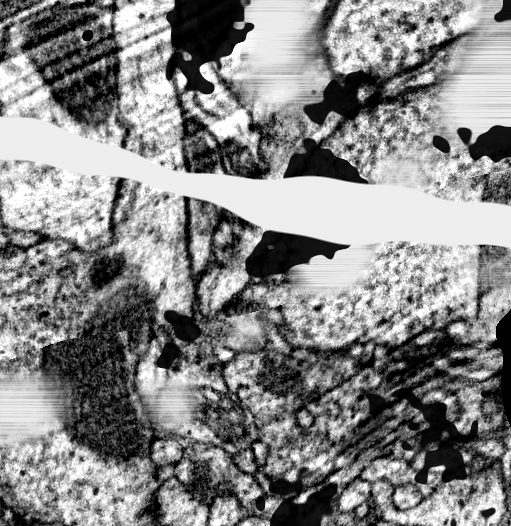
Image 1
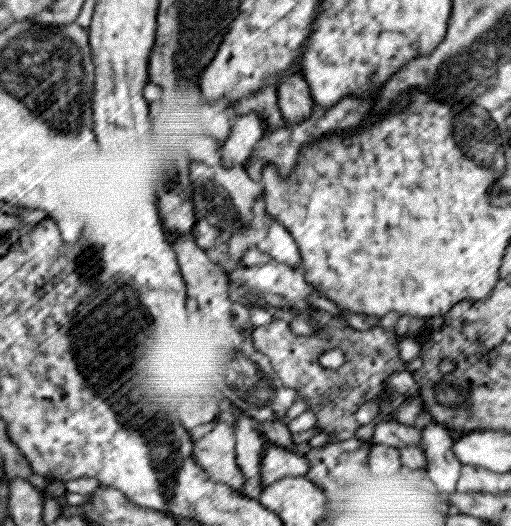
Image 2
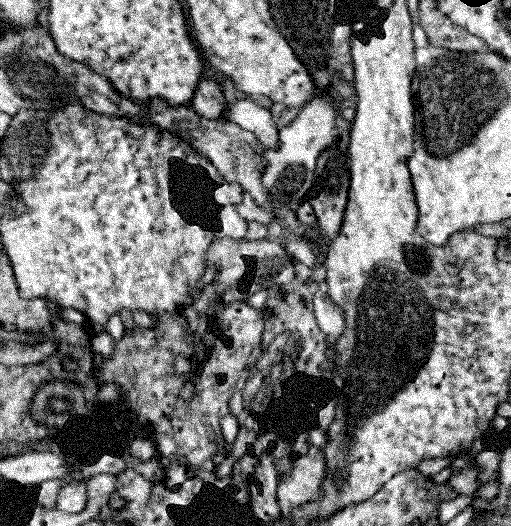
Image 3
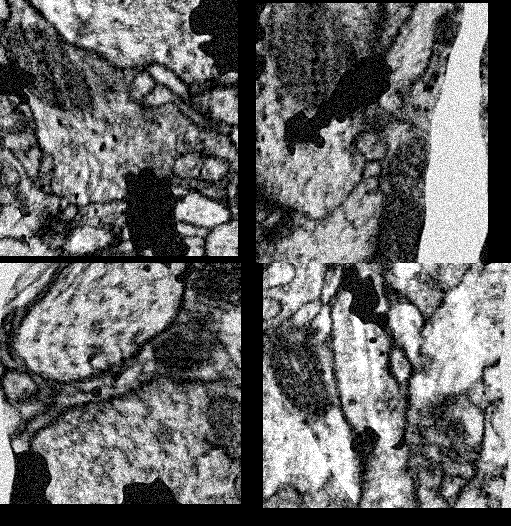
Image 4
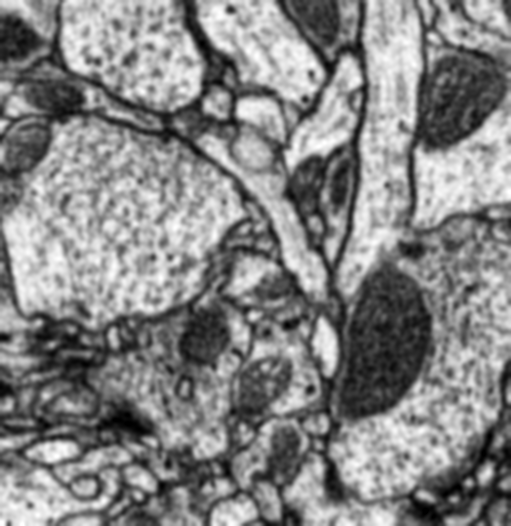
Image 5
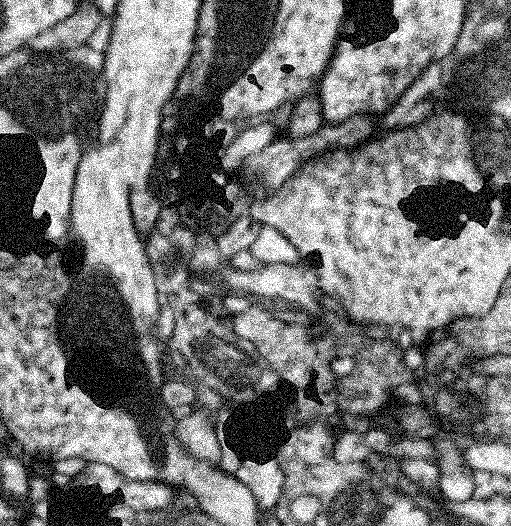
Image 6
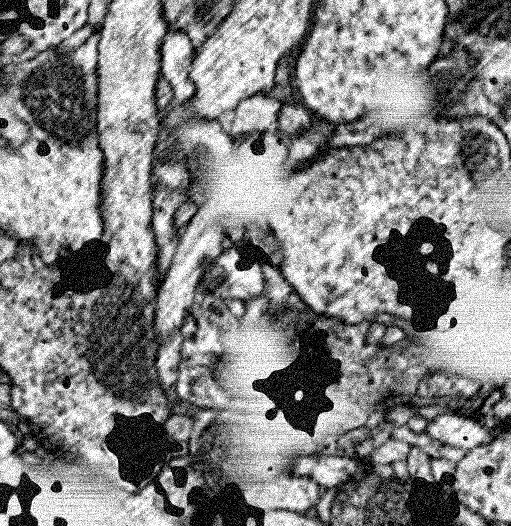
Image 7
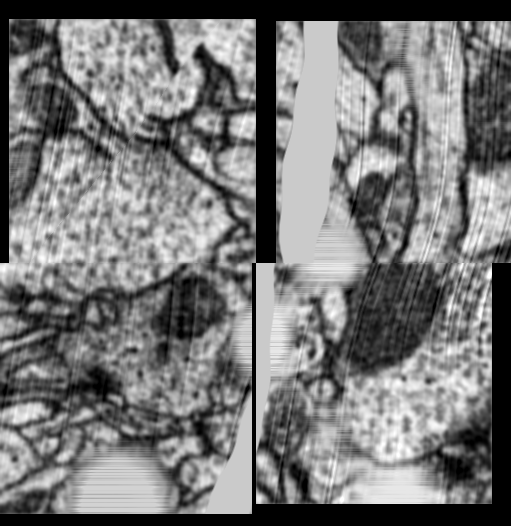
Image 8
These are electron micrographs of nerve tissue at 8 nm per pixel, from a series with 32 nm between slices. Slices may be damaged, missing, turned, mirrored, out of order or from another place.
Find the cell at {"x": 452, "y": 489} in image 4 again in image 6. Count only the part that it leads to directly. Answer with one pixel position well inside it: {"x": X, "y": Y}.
{"x": 165, "y": 222}

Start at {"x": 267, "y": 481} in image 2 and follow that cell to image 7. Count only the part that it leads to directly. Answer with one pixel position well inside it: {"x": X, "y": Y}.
{"x": 331, "y": 471}

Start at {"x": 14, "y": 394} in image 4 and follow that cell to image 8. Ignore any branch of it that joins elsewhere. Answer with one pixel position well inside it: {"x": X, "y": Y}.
{"x": 207, "y": 120}

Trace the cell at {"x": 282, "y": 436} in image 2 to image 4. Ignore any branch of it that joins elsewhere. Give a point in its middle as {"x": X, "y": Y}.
{"x": 31, "y": 162}

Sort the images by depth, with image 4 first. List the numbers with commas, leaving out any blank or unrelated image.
4, 7, 8, 5, 1, 3, 6, 2

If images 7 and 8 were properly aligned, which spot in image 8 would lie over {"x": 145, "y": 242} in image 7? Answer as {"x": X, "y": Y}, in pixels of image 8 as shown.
{"x": 408, "y": 258}

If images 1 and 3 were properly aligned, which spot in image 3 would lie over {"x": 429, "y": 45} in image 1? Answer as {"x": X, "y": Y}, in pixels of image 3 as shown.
{"x": 107, "y": 73}

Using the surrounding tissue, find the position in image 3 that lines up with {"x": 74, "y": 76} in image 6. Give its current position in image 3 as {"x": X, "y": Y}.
{"x": 435, "y": 70}

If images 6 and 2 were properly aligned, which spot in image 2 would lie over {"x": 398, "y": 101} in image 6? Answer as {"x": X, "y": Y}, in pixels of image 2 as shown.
{"x": 382, "y": 91}

